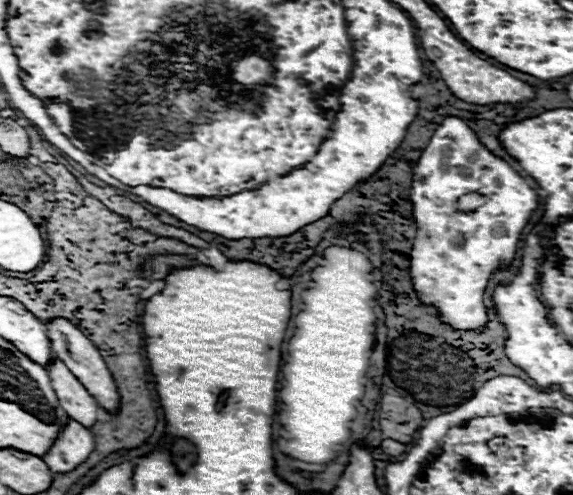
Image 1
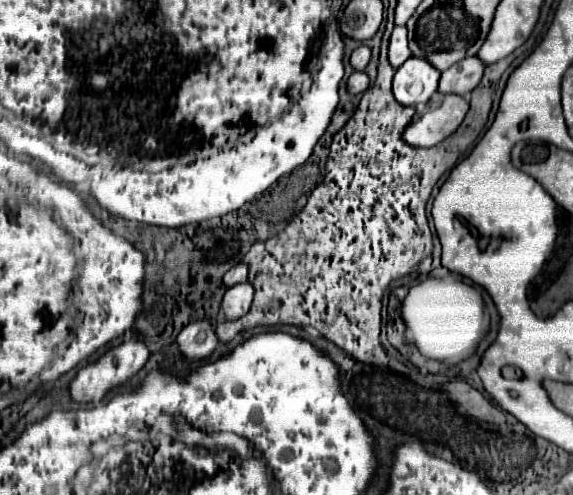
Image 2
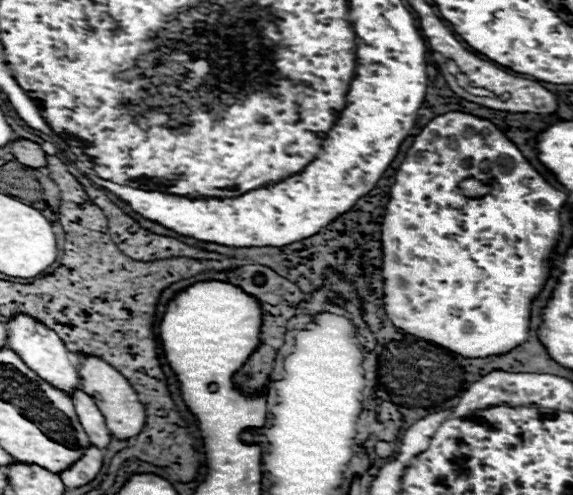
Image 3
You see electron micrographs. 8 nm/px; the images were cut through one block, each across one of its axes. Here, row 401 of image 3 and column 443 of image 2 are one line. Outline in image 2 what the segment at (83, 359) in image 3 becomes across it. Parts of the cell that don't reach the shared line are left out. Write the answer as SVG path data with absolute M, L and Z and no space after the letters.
M436 94L428 106L414 114L404 130L404 140L418 148L428 148L448 138L464 120L470 104L458 94Z

